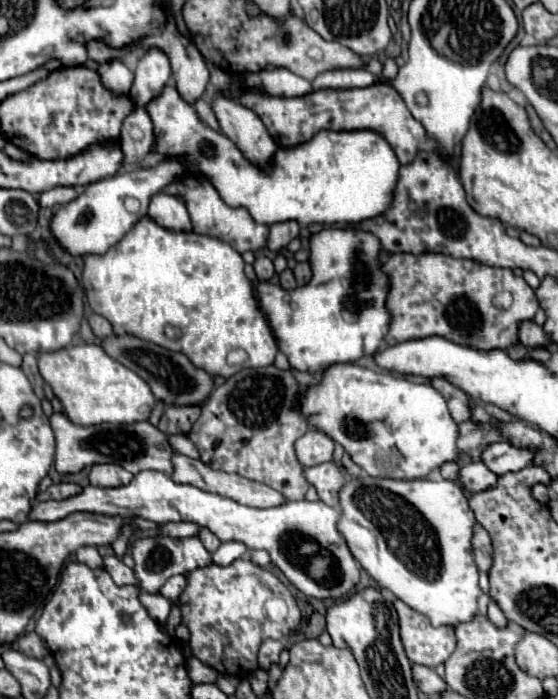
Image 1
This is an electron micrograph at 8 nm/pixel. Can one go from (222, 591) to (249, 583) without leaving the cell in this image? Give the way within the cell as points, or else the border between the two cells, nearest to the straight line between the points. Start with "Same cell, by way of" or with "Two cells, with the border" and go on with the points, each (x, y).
Same cell, by way of (234, 584)

